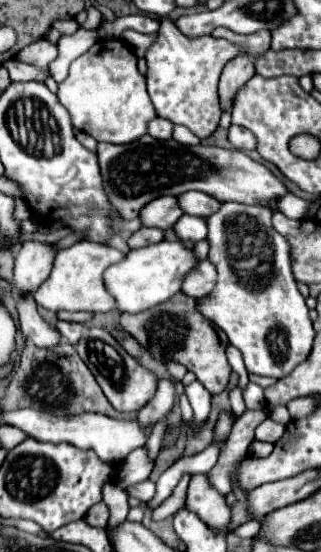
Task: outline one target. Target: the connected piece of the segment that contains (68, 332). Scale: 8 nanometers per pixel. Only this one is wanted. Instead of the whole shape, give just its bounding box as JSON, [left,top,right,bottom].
[55,322,85,346]

